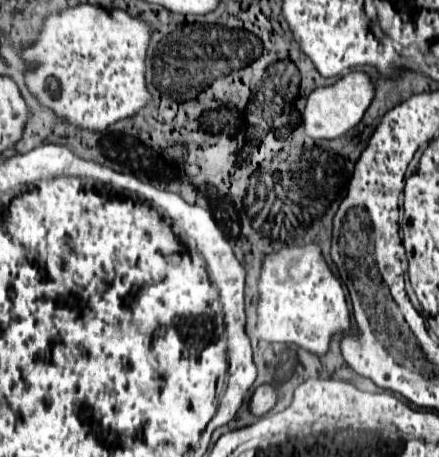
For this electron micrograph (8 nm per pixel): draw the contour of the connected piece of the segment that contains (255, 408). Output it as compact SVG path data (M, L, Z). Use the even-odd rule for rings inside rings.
M271 385L257 387L251 401L249 401L249 413L257 415L257 417L265 415L277 403L277 397L279 397L279 393L275 387L271 387Z

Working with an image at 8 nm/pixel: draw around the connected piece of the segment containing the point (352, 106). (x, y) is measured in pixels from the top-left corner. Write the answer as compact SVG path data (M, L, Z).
M359 71L347 73L345 77L341 77L337 83L329 87L315 89L307 99L307 107L303 113L305 133L313 139L335 139L335 137L345 135L349 129L353 129L361 121L371 99L373 99L371 79Z

